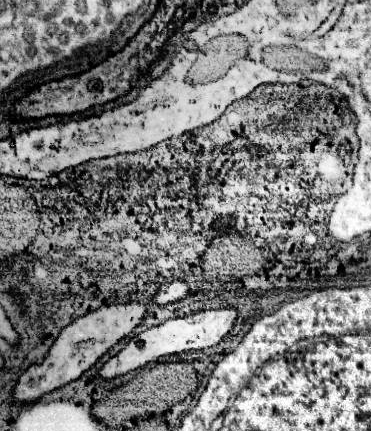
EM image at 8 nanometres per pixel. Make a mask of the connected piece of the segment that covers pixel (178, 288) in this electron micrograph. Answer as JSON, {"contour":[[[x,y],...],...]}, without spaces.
{"contour":[[[172,281],[168,285],[162,285],[154,297],[154,301],[158,305],[166,305],[166,303],[172,303],[172,301],[178,301],[178,299],[184,299],[188,295],[188,285],[184,281]]]}

